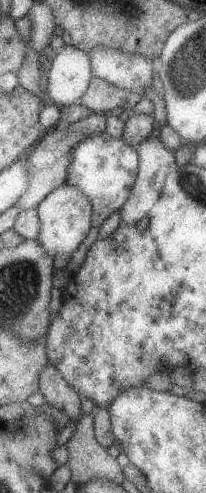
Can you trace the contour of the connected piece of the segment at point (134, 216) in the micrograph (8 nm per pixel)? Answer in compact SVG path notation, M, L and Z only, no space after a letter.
M161 136L148 138L138 147L139 173L135 189L121 209L125 224L135 224L157 204L167 184L168 176L176 171L176 153L165 144Z

